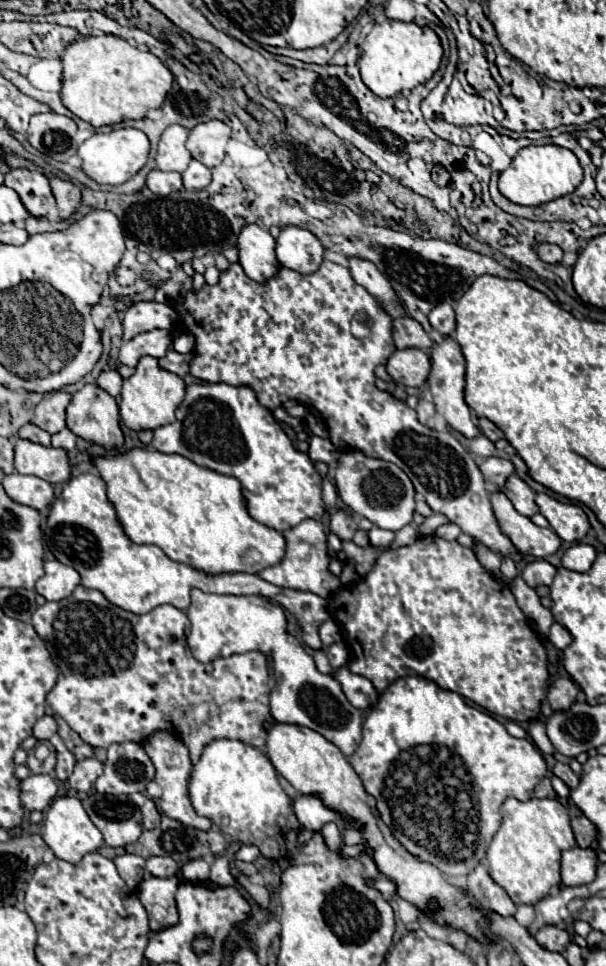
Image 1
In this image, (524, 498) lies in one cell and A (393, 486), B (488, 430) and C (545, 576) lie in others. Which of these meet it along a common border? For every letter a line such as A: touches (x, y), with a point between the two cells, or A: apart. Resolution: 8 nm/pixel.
A: apart
B: apart
C: apart

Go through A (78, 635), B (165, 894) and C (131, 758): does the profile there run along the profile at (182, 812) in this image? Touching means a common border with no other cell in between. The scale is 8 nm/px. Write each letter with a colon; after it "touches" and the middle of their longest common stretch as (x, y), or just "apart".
A: touches (178, 736)
B: apart
C: touches (150, 760)

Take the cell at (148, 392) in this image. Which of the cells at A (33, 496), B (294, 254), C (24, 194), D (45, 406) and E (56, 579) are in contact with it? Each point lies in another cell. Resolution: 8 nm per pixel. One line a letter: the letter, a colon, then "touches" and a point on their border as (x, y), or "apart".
A: apart
B: apart
C: apart
D: apart
E: apart

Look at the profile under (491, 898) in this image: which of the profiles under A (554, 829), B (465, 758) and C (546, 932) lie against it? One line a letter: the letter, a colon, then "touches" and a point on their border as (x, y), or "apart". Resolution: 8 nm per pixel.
A: touches (499, 884)
B: touches (474, 868)
C: apart

